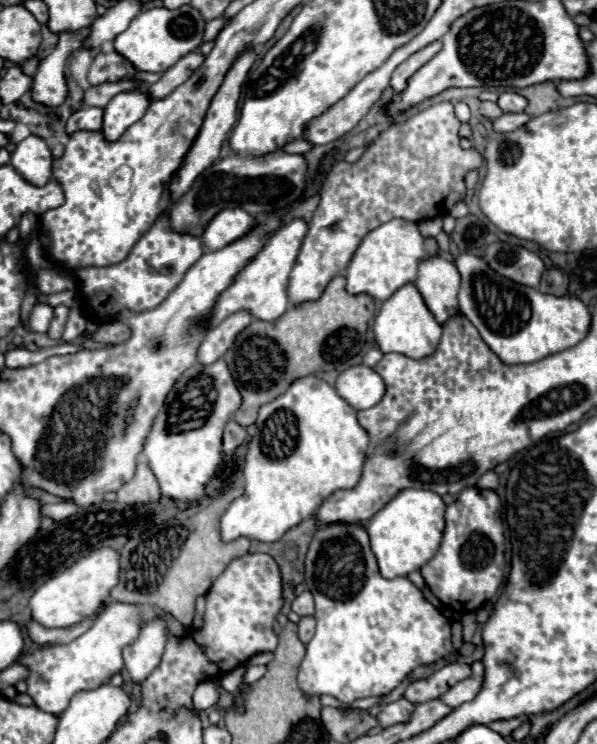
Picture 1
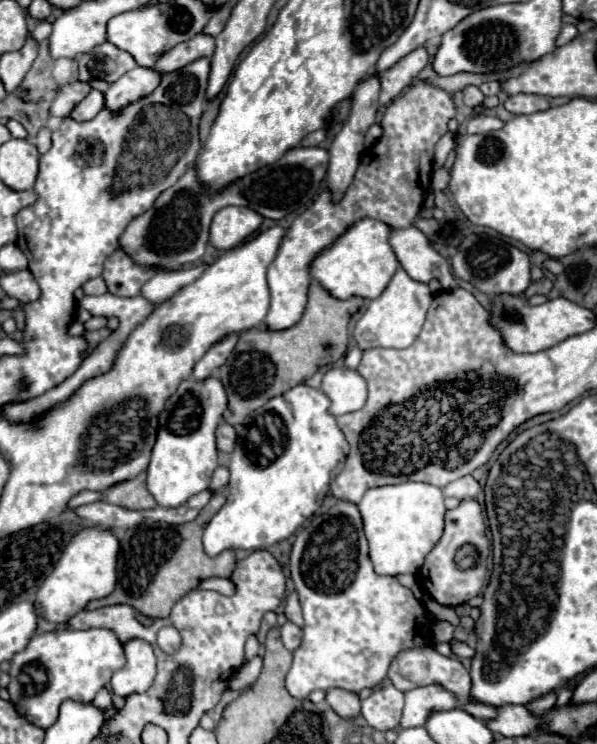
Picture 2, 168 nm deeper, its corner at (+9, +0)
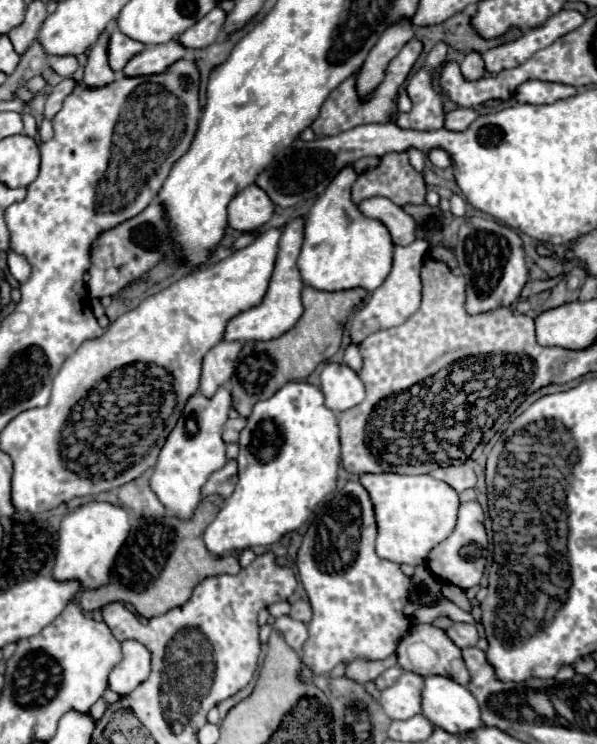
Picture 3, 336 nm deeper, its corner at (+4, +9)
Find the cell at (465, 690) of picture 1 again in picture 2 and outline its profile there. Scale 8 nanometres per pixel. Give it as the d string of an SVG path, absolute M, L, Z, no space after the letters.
M431 684L431 686L415 688L411 692L405 692L405 708L399 728L425 726L427 718L433 712L447 712L455 708L461 708L461 702L453 692L445 690L443 686Z

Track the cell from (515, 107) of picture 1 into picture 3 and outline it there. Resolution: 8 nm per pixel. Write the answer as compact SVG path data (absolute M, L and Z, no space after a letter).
M528 81L522 83L516 89L516 101L520 103L532 103L532 105L542 105L542 103L554 103L558 99L566 99L576 95L578 89L572 85L562 85L562 83L546 83L546 81Z

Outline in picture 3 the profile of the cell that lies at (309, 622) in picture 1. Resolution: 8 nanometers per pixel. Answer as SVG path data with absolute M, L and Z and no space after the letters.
M278 617L276 621L274 621L274 629L278 629L278 631L282 631L284 633L284 639L286 639L286 643L294 649L294 651L302 651L302 645L306 643L306 639L308 639L308 627L304 625L304 623L300 623L300 621L294 621L294 619L290 619L290 617Z

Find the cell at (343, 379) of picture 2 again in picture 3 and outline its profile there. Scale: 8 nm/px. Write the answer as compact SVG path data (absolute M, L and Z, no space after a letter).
M328 363L322 373L320 373L320 389L324 393L324 405L332 411L346 411L358 403L362 403L364 399L364 385L360 383L360 377L348 367L348 365L342 365L342 363Z

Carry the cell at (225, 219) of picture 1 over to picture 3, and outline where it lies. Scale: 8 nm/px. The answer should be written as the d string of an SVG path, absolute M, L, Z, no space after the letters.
M250 185L228 205L228 225L236 231L254 231L270 221L274 203L258 185Z

